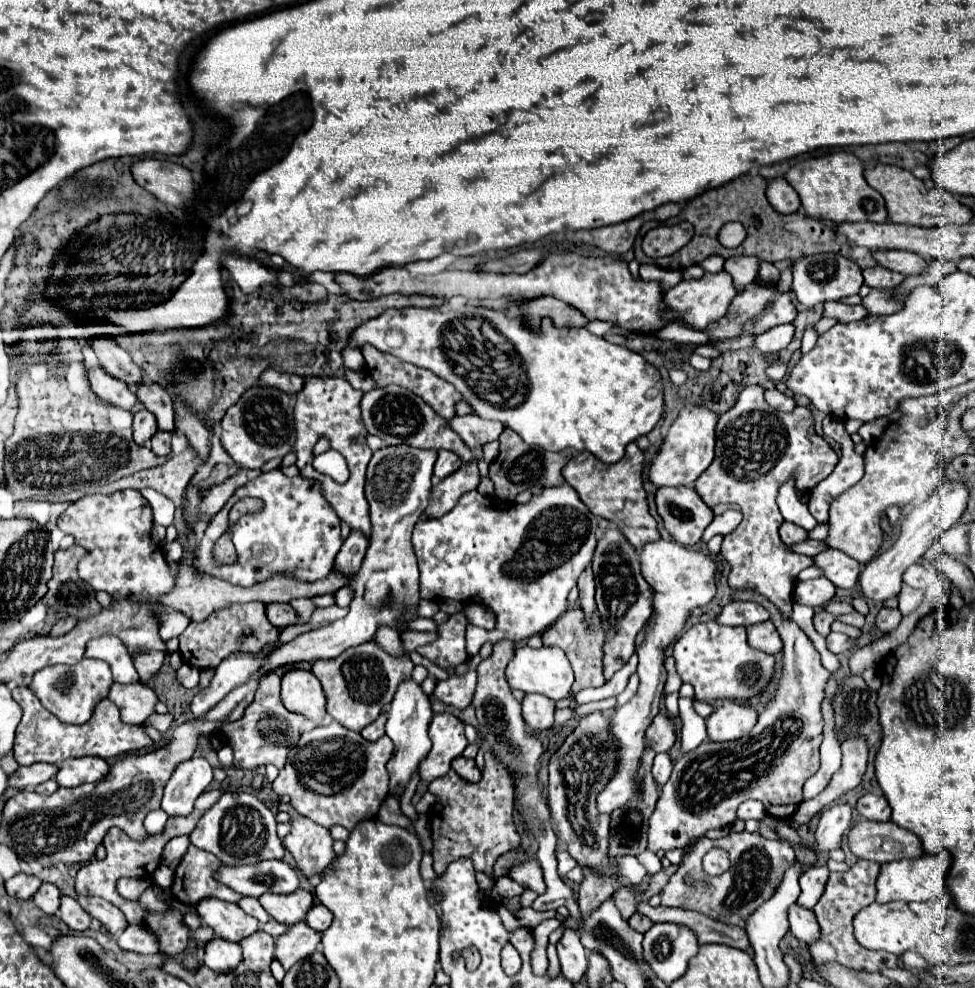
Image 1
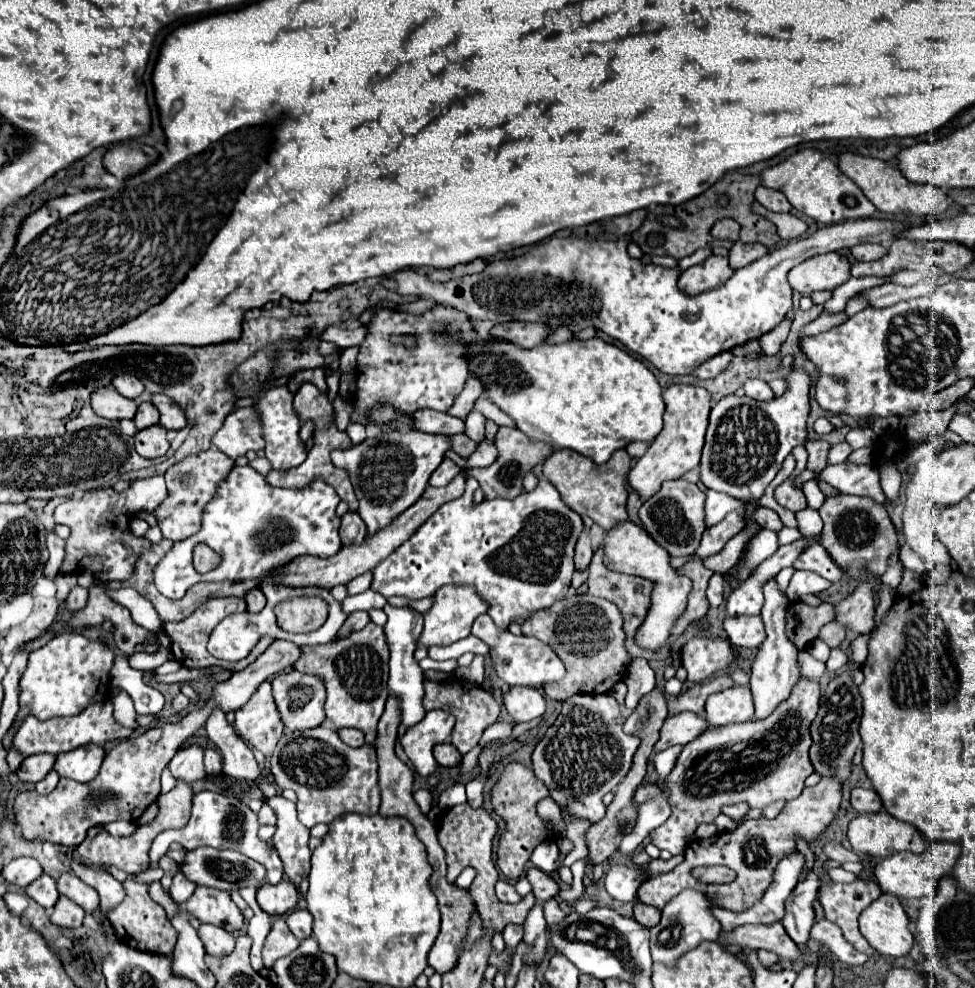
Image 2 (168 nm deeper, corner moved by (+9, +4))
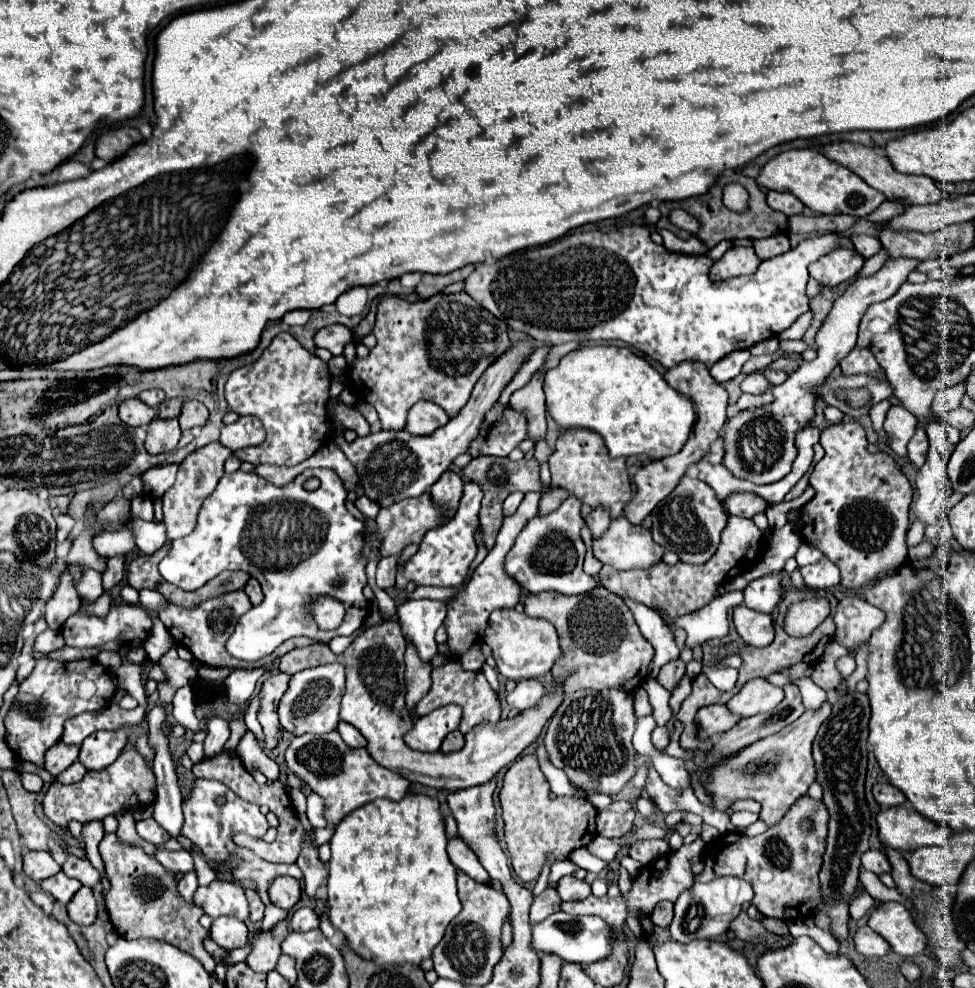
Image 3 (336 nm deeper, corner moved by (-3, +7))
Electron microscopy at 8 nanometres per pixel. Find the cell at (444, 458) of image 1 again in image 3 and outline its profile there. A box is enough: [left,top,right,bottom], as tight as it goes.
[430,470,464,518]

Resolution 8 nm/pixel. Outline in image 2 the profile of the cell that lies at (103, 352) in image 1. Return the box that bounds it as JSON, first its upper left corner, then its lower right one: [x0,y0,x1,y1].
[112,375,144,399]

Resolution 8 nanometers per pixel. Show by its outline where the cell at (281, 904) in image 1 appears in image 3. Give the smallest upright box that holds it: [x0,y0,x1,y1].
[268,876,300,910]

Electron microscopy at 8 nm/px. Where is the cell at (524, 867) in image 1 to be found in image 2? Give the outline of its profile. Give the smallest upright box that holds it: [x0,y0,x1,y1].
[528,867,560,901]

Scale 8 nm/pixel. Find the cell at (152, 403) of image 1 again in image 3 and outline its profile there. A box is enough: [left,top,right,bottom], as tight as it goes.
[178,400,208,430]

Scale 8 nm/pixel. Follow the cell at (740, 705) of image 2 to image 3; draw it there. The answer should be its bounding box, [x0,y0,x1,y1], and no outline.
[728,678,782,718]

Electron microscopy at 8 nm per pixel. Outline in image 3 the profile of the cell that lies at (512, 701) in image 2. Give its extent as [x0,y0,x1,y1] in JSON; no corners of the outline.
[506,680,546,712]

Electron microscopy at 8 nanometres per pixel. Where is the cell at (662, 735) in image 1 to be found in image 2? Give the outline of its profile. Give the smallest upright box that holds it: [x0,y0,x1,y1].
[654,713,710,751]

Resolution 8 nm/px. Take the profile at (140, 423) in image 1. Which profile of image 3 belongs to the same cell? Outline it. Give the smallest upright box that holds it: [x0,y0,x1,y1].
[158,398,182,418]

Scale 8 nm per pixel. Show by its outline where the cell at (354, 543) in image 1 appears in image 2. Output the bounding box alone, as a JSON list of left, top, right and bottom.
[340,511,366,545]

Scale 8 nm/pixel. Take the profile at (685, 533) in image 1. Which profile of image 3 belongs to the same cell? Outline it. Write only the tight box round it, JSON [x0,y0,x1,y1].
[652,476,728,564]

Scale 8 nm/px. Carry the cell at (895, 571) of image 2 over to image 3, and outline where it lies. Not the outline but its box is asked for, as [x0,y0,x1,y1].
[906,520,924,548]

